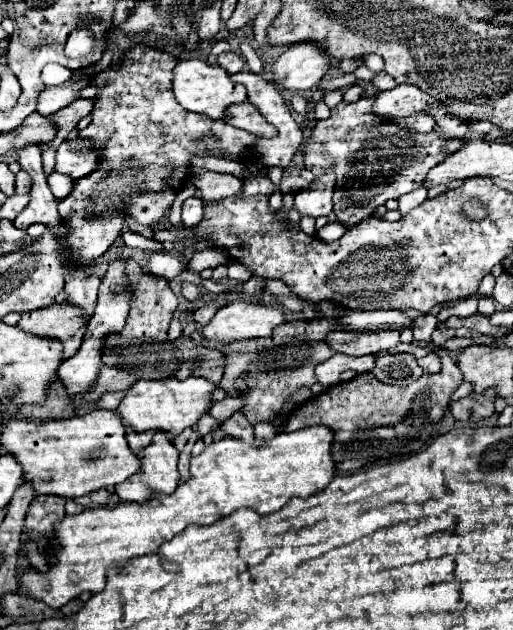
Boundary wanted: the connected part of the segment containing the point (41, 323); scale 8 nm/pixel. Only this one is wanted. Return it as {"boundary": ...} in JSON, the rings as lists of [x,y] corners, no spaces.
{"boundary":[[[51,304],[41,310],[23,312],[17,324],[23,332],[35,336],[57,338],[63,344],[63,360],[71,358],[81,346],[81,336],[85,334],[83,312],[77,312],[71,304]]]}

